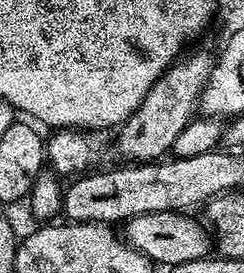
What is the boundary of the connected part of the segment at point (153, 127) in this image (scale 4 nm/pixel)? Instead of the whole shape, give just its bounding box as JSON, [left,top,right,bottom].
[115,51,213,164]

